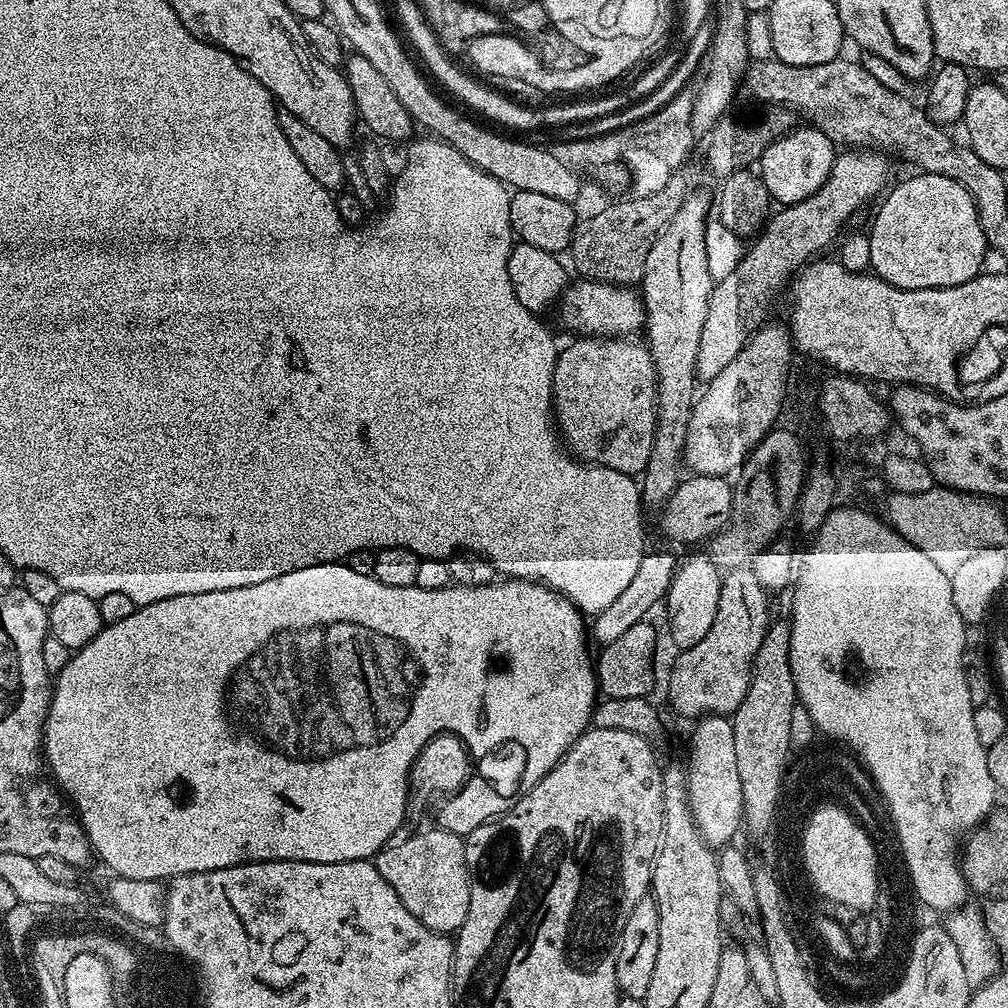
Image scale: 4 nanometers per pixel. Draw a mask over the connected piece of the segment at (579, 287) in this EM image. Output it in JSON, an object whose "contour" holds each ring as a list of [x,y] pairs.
{"contour":[[[577,279],[564,289],[559,301],[560,316],[570,331],[581,337],[628,338],[645,327],[644,306],[641,297],[631,287],[619,284],[603,284],[600,280]]]}

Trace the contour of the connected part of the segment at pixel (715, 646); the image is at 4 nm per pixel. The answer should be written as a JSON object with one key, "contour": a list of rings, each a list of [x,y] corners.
{"contour":[[[737,566],[723,577],[718,598],[718,614],[706,638],[698,646],[679,653],[668,676],[668,700],[680,716],[699,718],[709,714],[728,716],[742,706],[750,690],[755,656],[770,625],[769,593],[760,585],[755,571]]]}

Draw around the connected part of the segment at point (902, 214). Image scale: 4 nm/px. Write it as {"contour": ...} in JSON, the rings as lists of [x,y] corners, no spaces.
{"contour":[[[942,174],[915,175],[879,201],[872,232],[867,233],[871,271],[896,288],[949,288],[970,282],[981,275],[984,255],[990,252],[970,194]]]}

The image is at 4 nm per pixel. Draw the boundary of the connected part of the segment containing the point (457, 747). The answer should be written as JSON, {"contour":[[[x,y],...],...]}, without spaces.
{"contour":[[[436,728],[436,732],[428,732],[416,752],[412,752],[412,760],[408,760],[408,768],[404,768],[404,800],[406,810],[404,820],[396,831],[396,840],[405,840],[418,832],[434,828],[444,828],[444,808],[472,784],[472,780],[484,776],[486,758],[477,754],[456,732],[456,728]]]}

